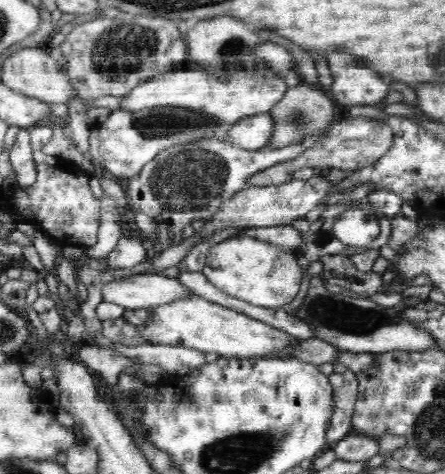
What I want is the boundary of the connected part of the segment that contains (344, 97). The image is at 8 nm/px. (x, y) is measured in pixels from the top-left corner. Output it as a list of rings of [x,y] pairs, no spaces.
[[[330,58],[327,64],[333,74],[331,93],[340,107],[375,106],[391,89],[385,79],[374,74],[374,70],[354,66],[354,58]]]

